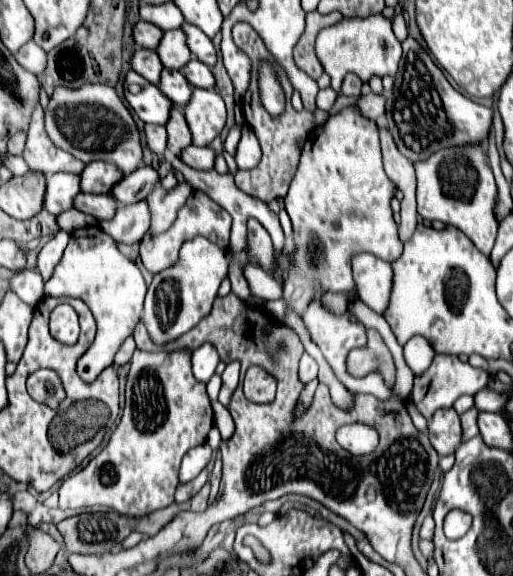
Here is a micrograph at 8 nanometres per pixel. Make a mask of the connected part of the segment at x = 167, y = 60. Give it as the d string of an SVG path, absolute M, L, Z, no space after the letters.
M170 29L164 31L156 53L162 61L164 67L168 69L182 69L182 65L186 65L186 61L190 61L190 49L186 47L186 37L182 35L180 29Z

